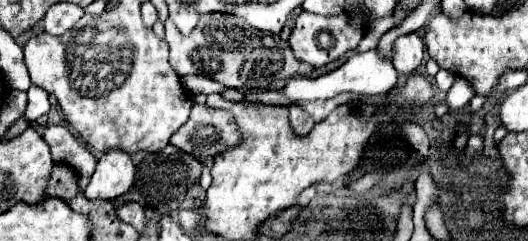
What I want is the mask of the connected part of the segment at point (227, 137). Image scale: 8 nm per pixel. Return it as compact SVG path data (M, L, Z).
M194 105L188 123L170 137L170 145L200 159L216 157L228 147L236 147L240 139L242 135L230 111Z

